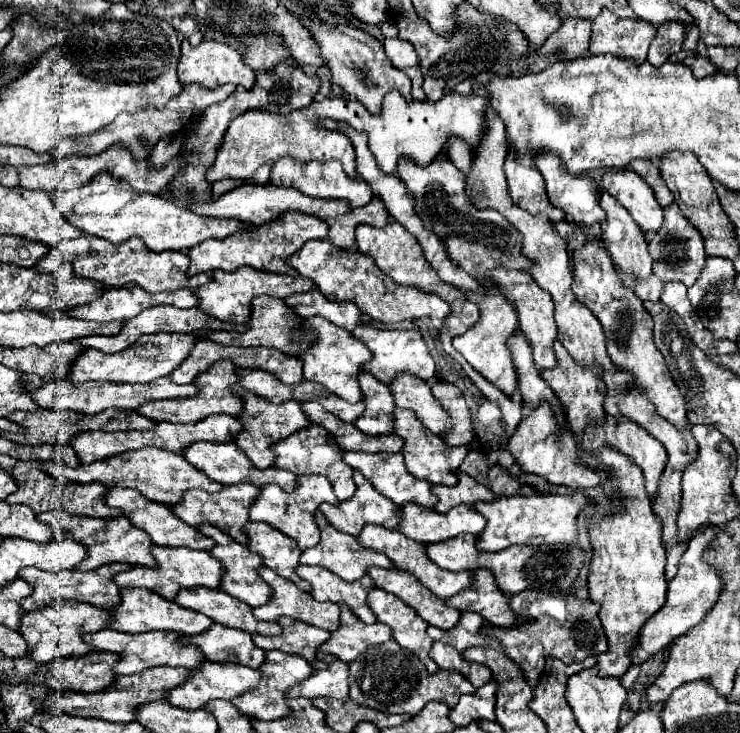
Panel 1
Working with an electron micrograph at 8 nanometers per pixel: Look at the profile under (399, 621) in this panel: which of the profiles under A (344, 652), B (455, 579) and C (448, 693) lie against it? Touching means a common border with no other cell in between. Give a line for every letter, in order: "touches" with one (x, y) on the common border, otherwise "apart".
A: touches (387, 626)
B: apart
C: touches (415, 656)

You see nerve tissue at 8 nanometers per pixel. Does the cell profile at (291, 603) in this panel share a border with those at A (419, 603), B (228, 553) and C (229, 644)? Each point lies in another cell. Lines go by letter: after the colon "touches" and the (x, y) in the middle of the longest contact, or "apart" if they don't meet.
A: apart
B: touches (266, 583)
C: apart

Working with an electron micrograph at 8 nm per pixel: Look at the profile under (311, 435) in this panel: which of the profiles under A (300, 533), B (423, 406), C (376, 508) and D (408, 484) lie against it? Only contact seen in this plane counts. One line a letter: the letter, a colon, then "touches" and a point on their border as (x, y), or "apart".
A: touches (327, 478)
B: apart
C: touches (355, 488)
D: touches (346, 462)

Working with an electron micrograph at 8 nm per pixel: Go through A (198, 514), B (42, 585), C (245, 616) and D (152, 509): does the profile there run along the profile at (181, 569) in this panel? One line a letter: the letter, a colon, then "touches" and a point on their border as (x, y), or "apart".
A: apart
B: touches (116, 575)
C: touches (194, 586)
D: touches (180, 546)

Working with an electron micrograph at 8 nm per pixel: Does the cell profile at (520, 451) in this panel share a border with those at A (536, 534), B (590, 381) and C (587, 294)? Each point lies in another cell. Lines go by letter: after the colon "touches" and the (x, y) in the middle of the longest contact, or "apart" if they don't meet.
A: touches (574, 489)
B: touches (573, 434)
C: apart

